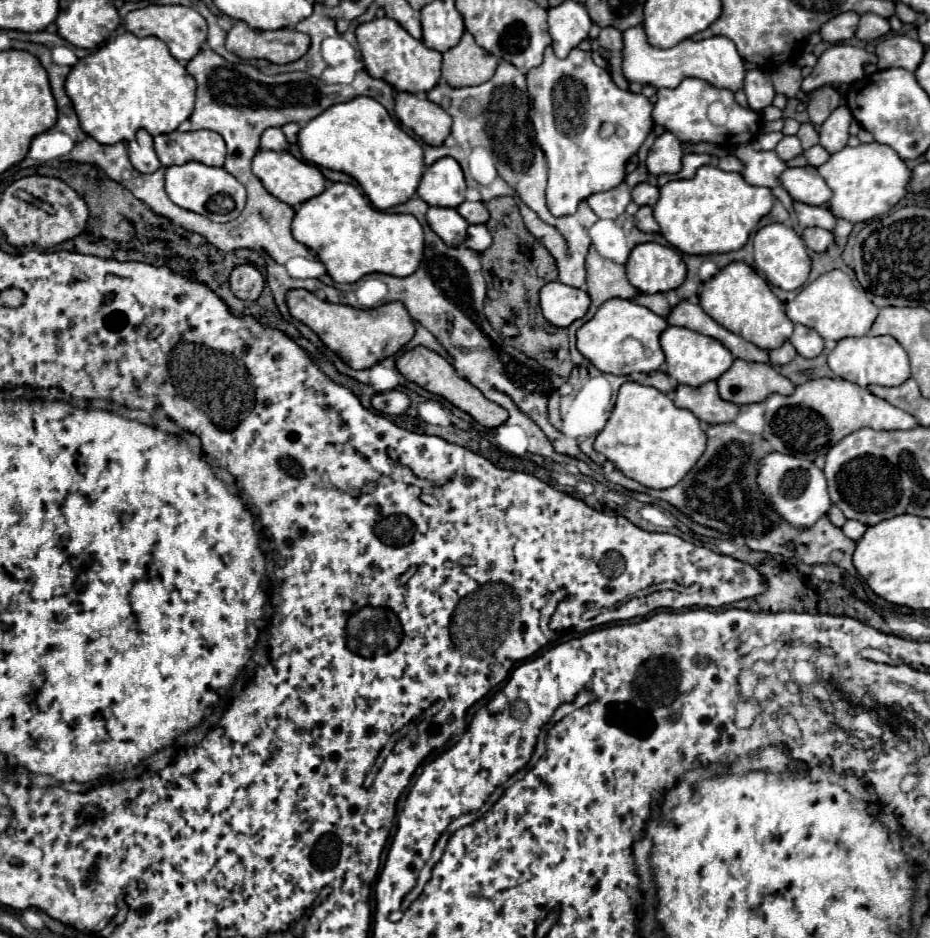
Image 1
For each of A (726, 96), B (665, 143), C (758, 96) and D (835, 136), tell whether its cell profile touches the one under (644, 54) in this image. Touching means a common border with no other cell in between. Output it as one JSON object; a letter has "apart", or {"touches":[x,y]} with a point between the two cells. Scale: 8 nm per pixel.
{"A":{"touches":[697,78]},"B":"apart","C":{"touches":[742,80]},"D":"apart"}

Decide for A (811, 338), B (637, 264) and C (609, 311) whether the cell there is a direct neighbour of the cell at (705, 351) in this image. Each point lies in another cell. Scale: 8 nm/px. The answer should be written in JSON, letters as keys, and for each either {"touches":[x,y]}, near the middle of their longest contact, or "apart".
{"A":"apart","B":"apart","C":{"touches":[660,343]}}

